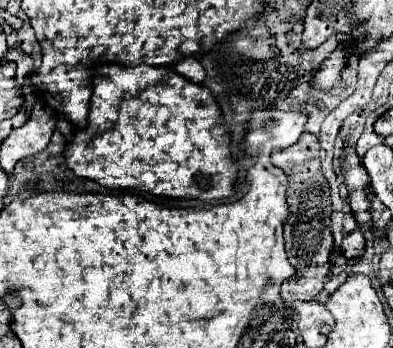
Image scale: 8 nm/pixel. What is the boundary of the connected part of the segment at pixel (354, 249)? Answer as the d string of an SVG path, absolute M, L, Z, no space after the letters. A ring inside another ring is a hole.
M357 229L353 233L349 233L343 243L341 243L341 251L345 257L359 257L365 253L365 237L363 233Z

